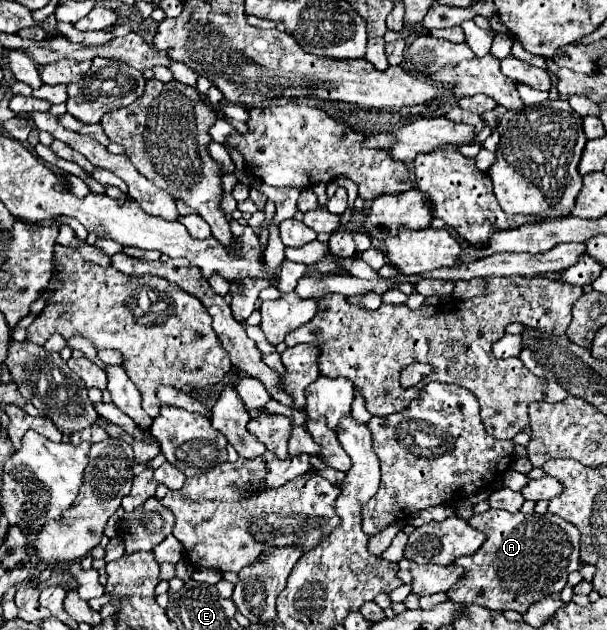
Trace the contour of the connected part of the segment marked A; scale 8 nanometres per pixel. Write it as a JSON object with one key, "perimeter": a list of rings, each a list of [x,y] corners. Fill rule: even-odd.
{"perimeter":[[[489,509],[481,515],[473,515],[467,523],[477,531],[483,531],[487,539],[475,555],[455,561],[467,571],[467,575],[447,593],[455,601],[497,611],[513,609],[525,613],[543,597],[561,593],[567,585],[567,575],[579,569],[579,529],[557,515],[523,515]]]}

